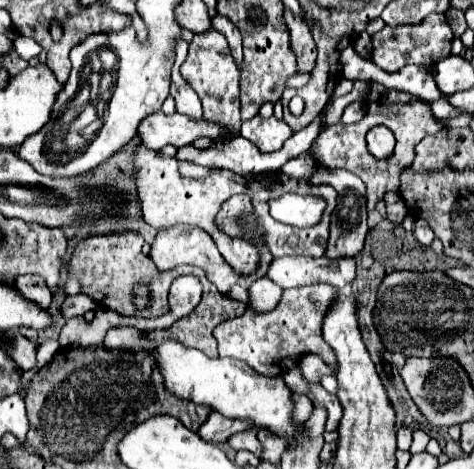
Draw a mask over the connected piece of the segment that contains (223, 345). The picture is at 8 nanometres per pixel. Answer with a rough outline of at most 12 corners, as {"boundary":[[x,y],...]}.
{"boundary":[[330,285],[286,289],[272,311],[214,329],[218,355],[264,377],[306,353],[334,365]]}

